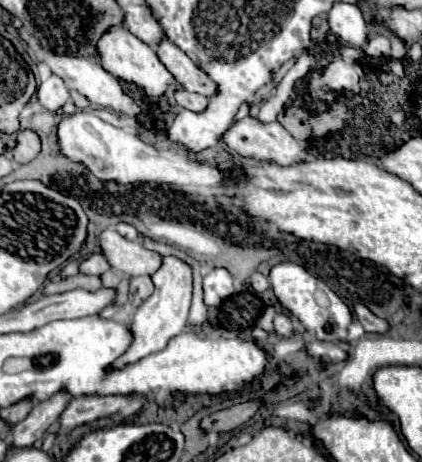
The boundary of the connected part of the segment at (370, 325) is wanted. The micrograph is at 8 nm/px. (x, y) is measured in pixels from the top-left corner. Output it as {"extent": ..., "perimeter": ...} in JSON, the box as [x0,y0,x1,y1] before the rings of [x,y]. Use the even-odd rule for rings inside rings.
{"extent":[353,302,389,334],"perimeter":[[[355,302],[355,304],[353,304],[353,312],[355,312],[357,320],[363,324],[365,332],[379,332],[379,334],[383,334],[383,332],[387,332],[387,330],[389,330],[389,324],[387,324],[385,320],[381,320],[381,318],[373,316],[373,314],[369,312],[369,308],[367,308],[367,306],[363,306],[363,304]]]}

